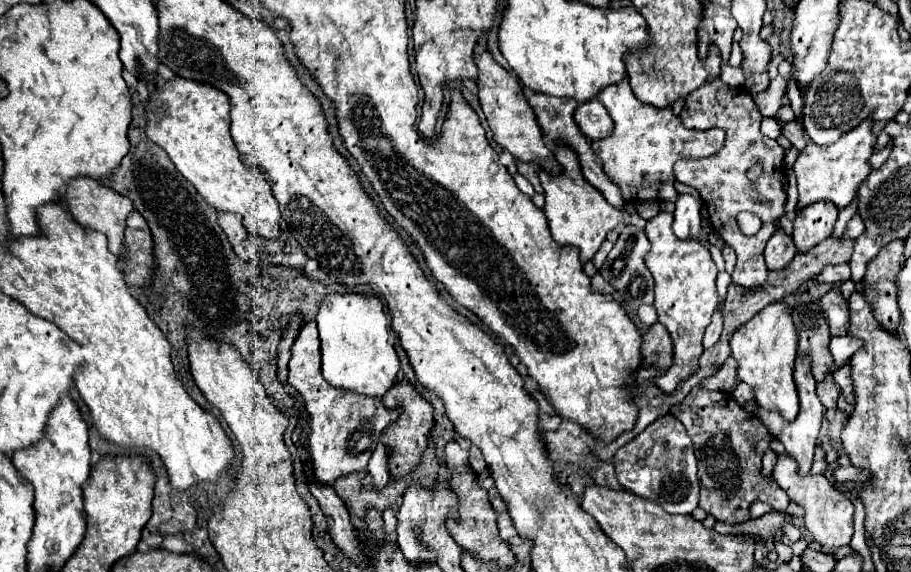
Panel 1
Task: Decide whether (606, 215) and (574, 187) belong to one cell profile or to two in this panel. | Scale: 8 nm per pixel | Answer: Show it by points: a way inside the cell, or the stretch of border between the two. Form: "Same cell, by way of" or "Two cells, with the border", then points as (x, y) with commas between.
Same cell, by way of (604, 209), (594, 210)

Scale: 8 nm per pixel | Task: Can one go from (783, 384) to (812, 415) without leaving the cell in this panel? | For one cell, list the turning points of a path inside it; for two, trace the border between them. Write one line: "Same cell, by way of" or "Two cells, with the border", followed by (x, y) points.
Two cells, with the border (791, 421), (796, 420), (796, 416), (798, 416), (798, 414), (800, 413), (800, 397), (797, 395), (796, 381), (793, 379), (793, 367)

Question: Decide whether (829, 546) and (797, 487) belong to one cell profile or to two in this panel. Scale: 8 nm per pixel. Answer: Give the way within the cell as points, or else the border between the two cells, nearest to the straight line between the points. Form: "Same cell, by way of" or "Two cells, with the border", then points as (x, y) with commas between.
Same cell, by way of (813, 515)

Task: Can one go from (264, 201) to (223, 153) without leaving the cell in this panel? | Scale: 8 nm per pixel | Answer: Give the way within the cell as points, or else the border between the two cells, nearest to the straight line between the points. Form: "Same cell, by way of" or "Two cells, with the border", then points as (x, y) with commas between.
Same cell, by way of (265, 193)

